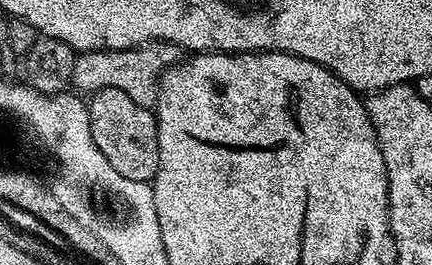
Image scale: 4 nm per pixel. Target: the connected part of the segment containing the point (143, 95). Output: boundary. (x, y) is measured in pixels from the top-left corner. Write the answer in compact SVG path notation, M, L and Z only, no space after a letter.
M149 40L145 44L135 44L123 50L110 48L100 52L83 52L74 62L71 84L81 94L92 94L104 88L123 90L123 94L127 94L127 98L134 102L139 102L139 106L156 109L161 75L180 64L182 59L182 48L167 40Z

